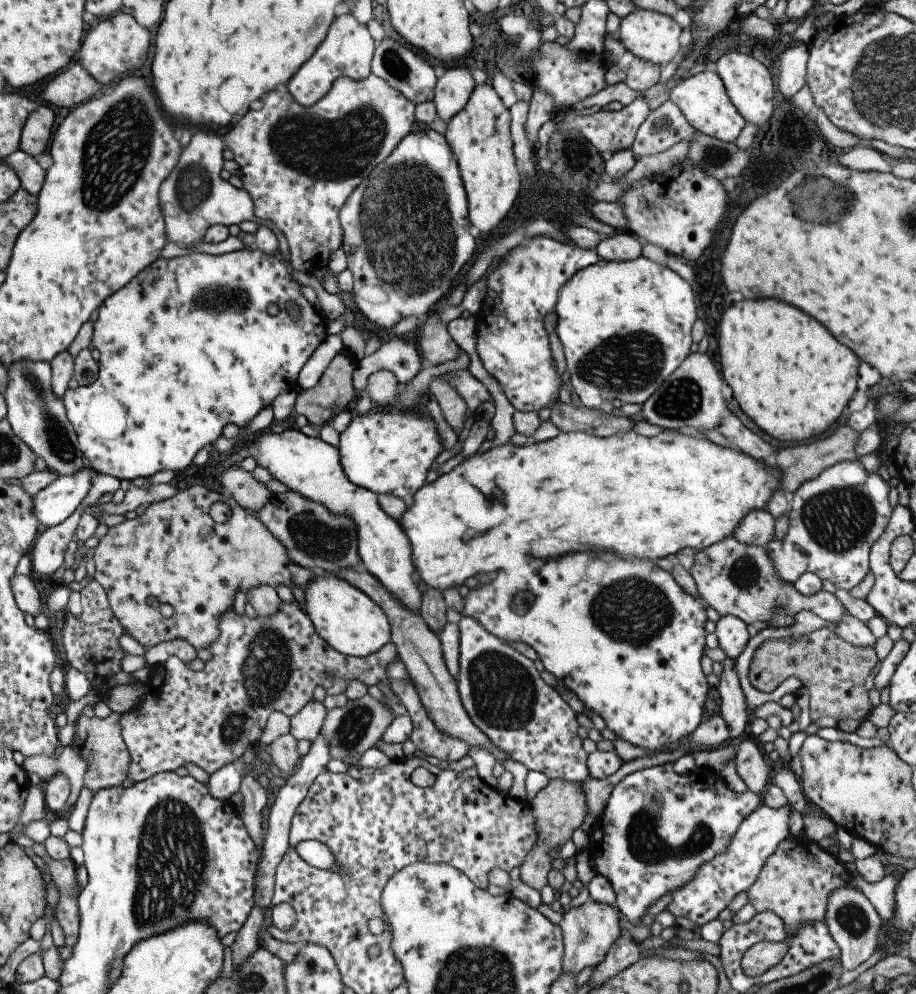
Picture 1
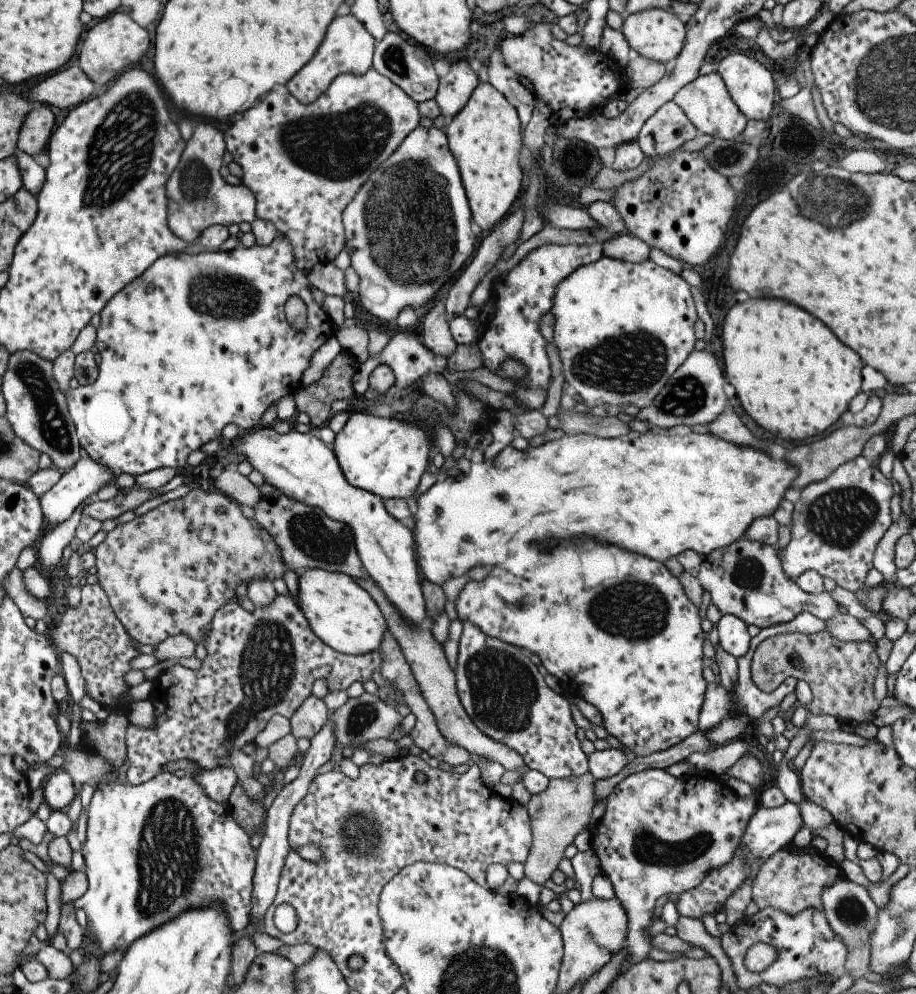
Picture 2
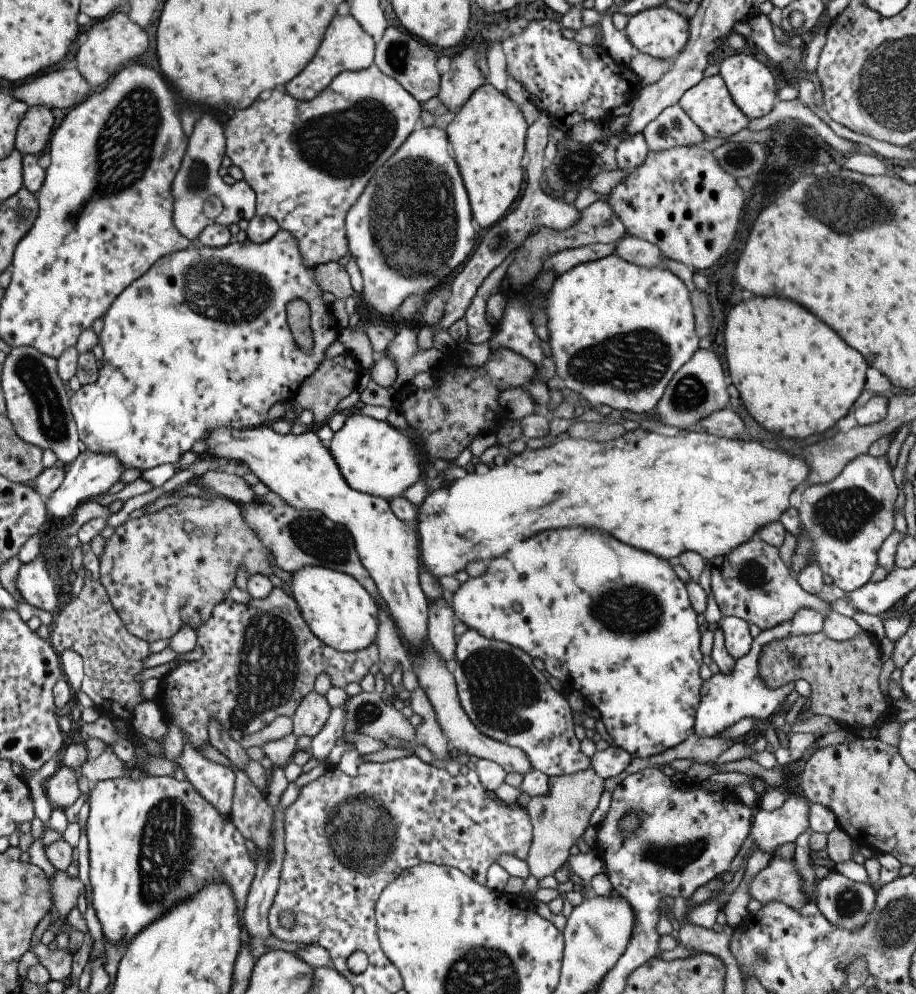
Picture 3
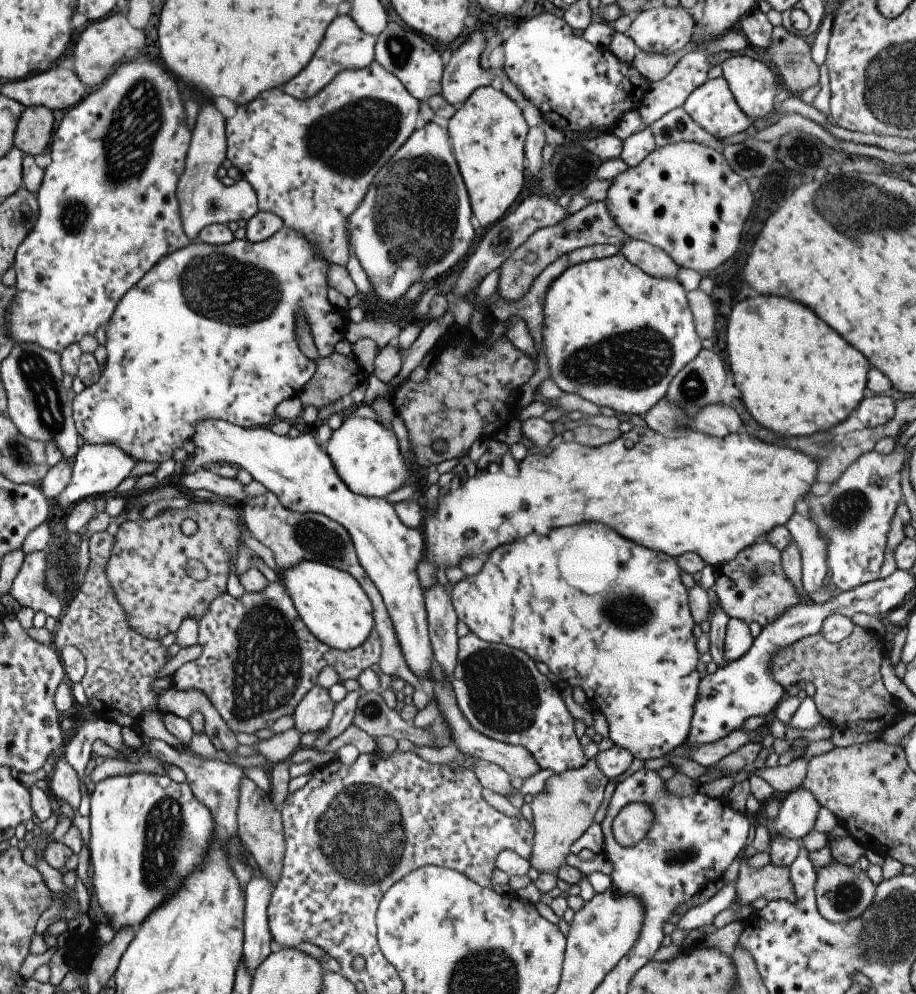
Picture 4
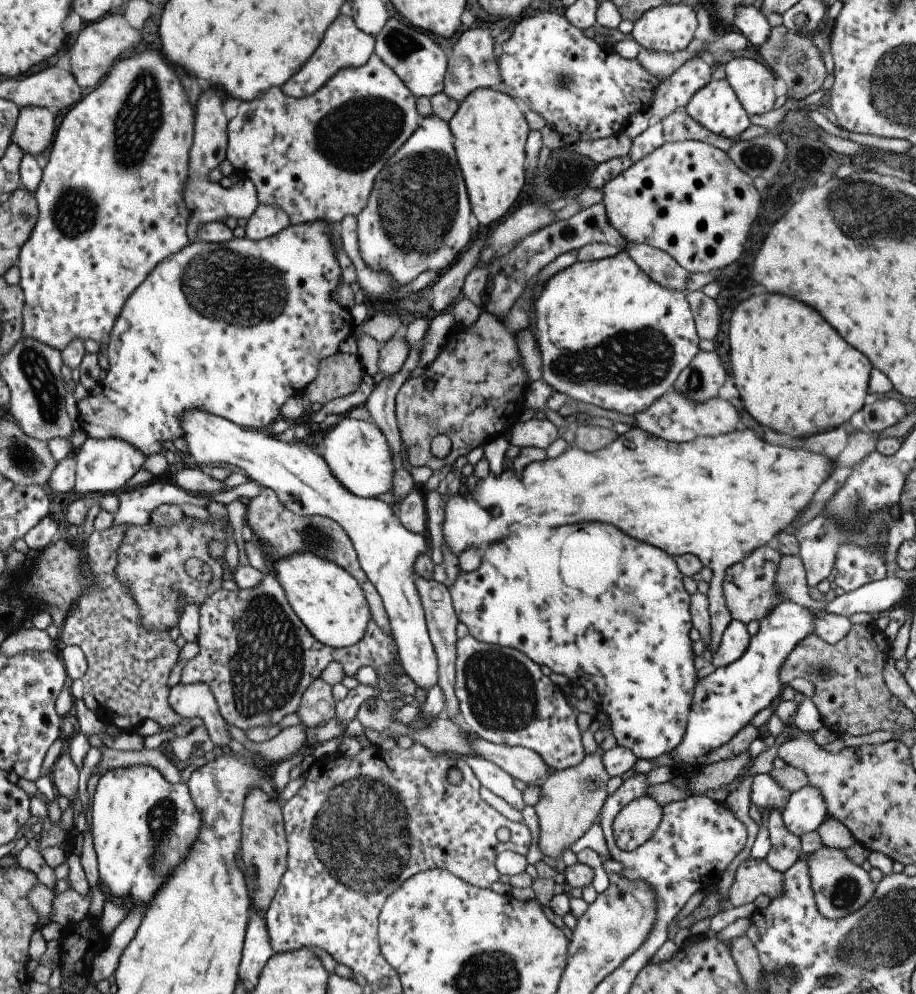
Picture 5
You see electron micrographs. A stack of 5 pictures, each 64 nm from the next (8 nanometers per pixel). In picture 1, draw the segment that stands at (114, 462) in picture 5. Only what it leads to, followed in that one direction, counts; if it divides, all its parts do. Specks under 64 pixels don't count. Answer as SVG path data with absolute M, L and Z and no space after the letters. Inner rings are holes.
M83 464L83 468L77 470L73 476L59 476L53 484L37 492L33 496L33 512L37 520L47 528L53 528L67 520L81 504L81 500L85 500L85 496L89 494L93 486L93 476L93 468L89 468L89 464Z

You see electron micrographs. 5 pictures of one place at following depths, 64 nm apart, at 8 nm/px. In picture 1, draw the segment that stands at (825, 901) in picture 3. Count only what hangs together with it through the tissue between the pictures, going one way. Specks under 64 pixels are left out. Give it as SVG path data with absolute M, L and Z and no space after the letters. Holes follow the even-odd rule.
M843 886L843 888L837 888L835 892L831 892L831 896L827 898L827 912L825 912L823 920L827 924L831 938L841 948L841 958L839 958L841 972L859 968L863 962L867 962L867 958L871 954L877 952L877 936L879 936L883 922L881 922L877 910L873 908L873 904L865 898L865 894L861 890Z

